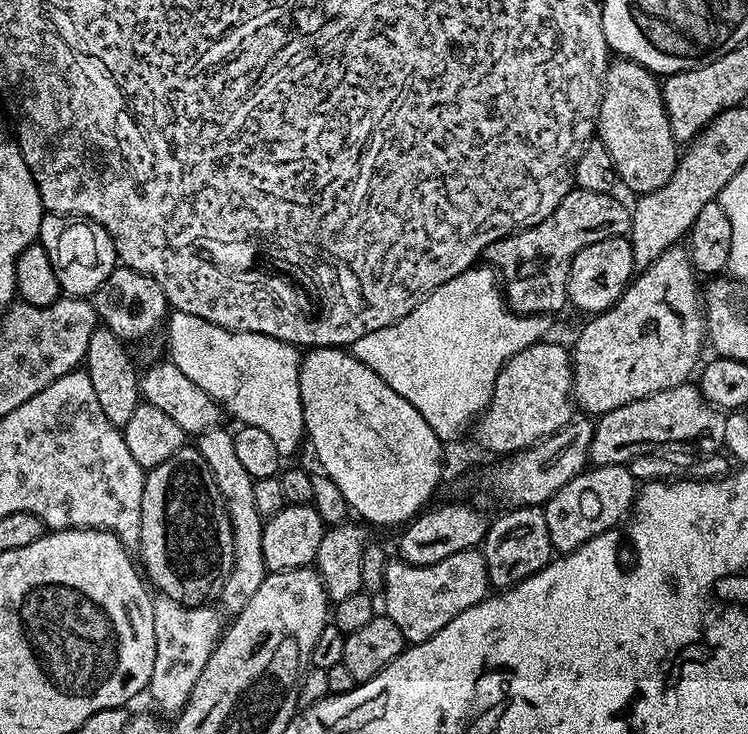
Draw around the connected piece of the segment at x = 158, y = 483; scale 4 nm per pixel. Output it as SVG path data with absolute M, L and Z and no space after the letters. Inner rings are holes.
M199 447L179 448L170 454L170 458L166 458L166 462L145 475L139 552L139 563L147 583L159 595L168 596L187 608L207 605L211 601L208 599L211 596L213 599L223 588L234 562L234 530L230 526L230 514L218 490L218 482L214 482L214 474L210 474L210 466L206 466L206 458L202 458Z

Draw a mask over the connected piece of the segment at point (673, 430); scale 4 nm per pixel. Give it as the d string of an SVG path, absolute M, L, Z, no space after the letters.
M685 382L630 402L626 406L618 406L618 410L603 413L595 421L588 458L596 466L627 465L629 460L647 449L644 448L647 444L696 443L701 453L716 454L724 448L725 438L725 413L719 408L713 408L695 383Z

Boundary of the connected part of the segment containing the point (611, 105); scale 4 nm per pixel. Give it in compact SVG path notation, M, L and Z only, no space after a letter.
M616 58L609 63L596 132L606 150L610 150L610 158L614 158L619 183L625 184L632 194L653 192L666 186L676 168L678 141L670 130L661 81L653 72L633 60Z

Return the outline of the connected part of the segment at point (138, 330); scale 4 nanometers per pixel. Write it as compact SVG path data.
M117 266L108 275L106 282L102 282L102 286L98 286L98 290L92 293L90 299L96 307L99 323L125 342L140 340L143 336L150 335L159 324L161 327L165 323L170 312L162 286L158 286L155 278L144 272L135 272L127 266Z

